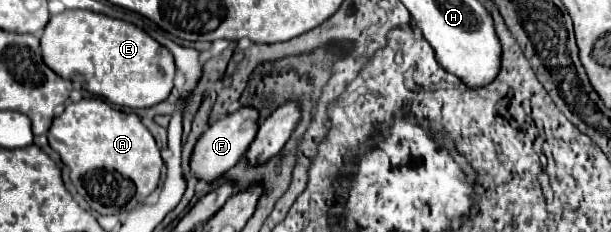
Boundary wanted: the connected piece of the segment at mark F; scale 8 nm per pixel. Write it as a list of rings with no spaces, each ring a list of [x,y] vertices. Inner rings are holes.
[[[241,107],[235,113],[209,125],[209,129],[197,141],[193,155],[191,155],[191,169],[195,171],[195,175],[207,181],[213,181],[225,175],[247,153],[249,145],[253,143],[257,135],[257,129],[259,129],[259,111],[253,107]]]

